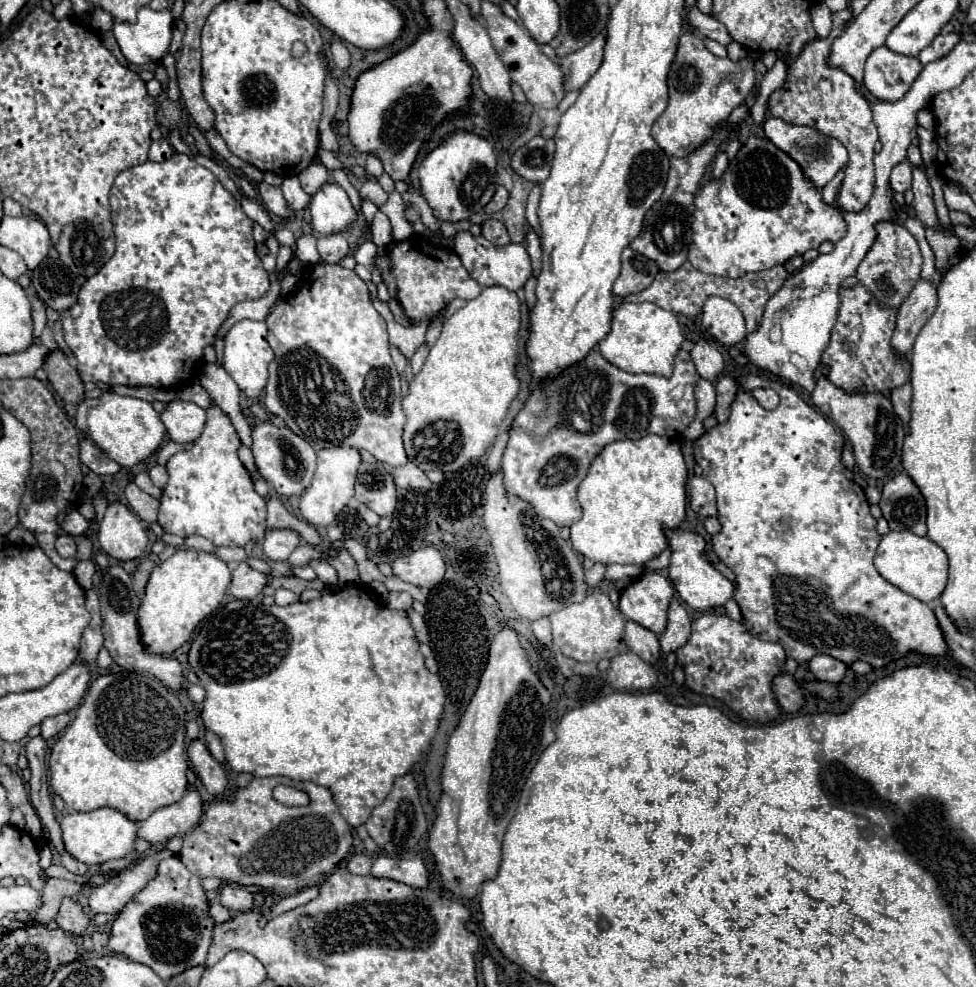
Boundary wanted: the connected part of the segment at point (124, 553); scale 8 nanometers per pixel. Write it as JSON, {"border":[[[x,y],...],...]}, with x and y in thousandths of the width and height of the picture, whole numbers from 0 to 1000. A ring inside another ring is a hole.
{"border":[[[114,510],[101,532],[103,556],[122,568],[136,568],[149,560],[151,550],[144,526],[126,510]]]}

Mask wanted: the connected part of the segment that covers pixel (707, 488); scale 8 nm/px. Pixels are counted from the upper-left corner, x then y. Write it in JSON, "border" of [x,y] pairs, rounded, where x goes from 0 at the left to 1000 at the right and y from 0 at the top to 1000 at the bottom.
{"border":[[[710,483],[706,487],[706,506],[708,506],[708,516],[712,520],[718,520],[720,524],[733,524],[735,522],[733,495],[722,483]]]}

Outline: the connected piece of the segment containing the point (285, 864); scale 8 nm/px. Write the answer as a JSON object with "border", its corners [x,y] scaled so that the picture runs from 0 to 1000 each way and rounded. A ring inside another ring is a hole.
{"border":[[[261,787],[255,797],[243,801],[239,812],[220,812],[210,820],[206,834],[188,848],[183,870],[206,891],[228,889],[243,897],[263,897],[292,909],[341,884],[356,868],[360,854],[360,840],[349,828],[335,797],[298,791],[294,787]],[[284,795],[313,801],[319,814],[294,818],[282,812],[280,799]]]}

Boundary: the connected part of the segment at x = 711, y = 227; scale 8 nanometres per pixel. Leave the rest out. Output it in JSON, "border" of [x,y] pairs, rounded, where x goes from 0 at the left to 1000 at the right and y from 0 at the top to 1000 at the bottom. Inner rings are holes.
{"border":[[[767,139],[755,159],[747,163],[743,177],[728,182],[717,191],[712,199],[710,220],[710,244],[706,250],[708,268],[720,277],[745,281],[759,281],[769,275],[794,271],[815,258],[823,258],[827,252],[837,252],[843,244],[858,246],[868,236],[864,214],[843,206],[841,196],[823,181],[819,167],[806,155],[798,153],[788,141],[780,139]]]}

